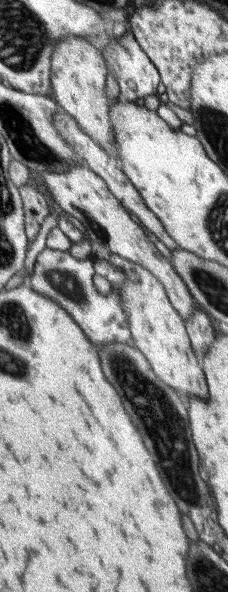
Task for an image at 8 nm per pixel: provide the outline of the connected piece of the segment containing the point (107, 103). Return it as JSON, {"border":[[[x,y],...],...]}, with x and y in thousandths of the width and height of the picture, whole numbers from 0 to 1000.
{"border":[[[294,59],[259,66],[224,96],[219,162],[250,179],[289,188],[412,240],[465,255],[509,262],[500,215],[482,208],[482,179],[518,167],[482,167],[465,159],[465,130],[478,117],[456,95],[368,63]]]}

